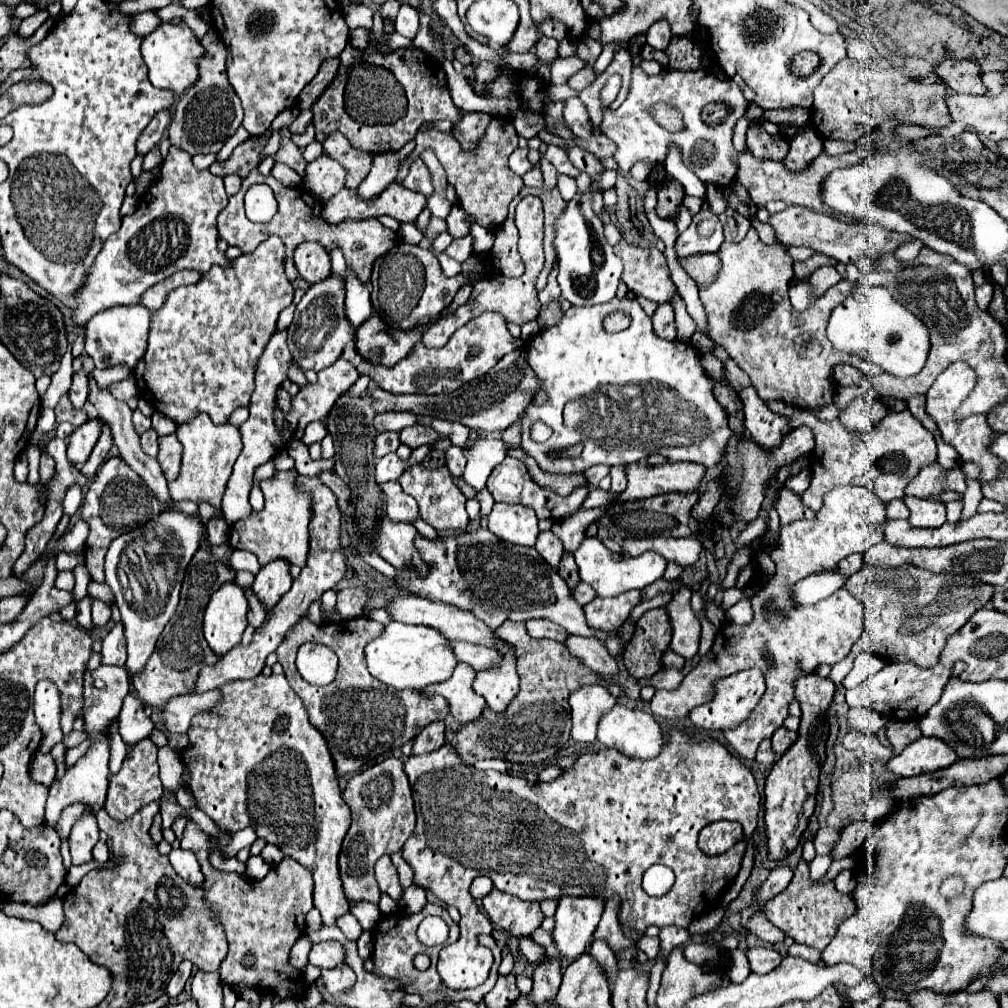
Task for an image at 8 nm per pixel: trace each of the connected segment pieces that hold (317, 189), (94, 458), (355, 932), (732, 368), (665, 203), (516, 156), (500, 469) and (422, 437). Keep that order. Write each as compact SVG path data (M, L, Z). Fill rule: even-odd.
M317 157L307 165L307 177L303 179L303 185L325 203L345 187L345 179L347 169L343 169L343 165L331 157Z
M103 423L103 433L101 433L101 437L99 437L99 441L97 441L93 453L89 455L89 459L87 459L85 465L81 467L81 475L85 475L89 481L93 481L93 477L95 477L97 469L101 467L101 463L105 461L105 457L107 457L111 445L113 445L113 439L111 439L111 433L109 433L109 425Z
M351 913L339 917L339 919L337 919L337 927L343 931L343 935L345 935L349 941L357 941L357 939L361 937L361 933L363 933L363 927L359 925L359 921L357 921Z
M728 359L723 363L725 367L725 374L731 383L733 383L734 388L742 389L752 386L752 383L747 374L741 370L732 359Z
M667 177L661 185L657 185L657 197L659 197L659 203L657 203L657 215L663 217L663 219L671 219L675 215L675 209L677 205L681 203L685 191L683 191L683 185L673 179L673 177Z
M515 149L509 157L509 167L517 173L517 175L525 175L527 171L533 169L531 161L527 159L527 149Z
M505 457L505 461L493 469L493 473L487 479L487 489L491 491L495 501L521 503L521 505L527 505L527 507L535 509L539 519L563 519L567 515L571 515L573 511L577 511L581 507L581 503L585 501L585 497L589 493L587 489L575 489L569 497L561 497L561 495L557 495L549 489L543 489L543 487L535 485L535 481L531 481L523 461L513 459L513 457Z
M413 425L413 427L405 427L401 431L401 443L407 443L411 449L421 447L421 445L433 445L439 437L443 437L443 435L439 435L437 431L433 431L427 425Z

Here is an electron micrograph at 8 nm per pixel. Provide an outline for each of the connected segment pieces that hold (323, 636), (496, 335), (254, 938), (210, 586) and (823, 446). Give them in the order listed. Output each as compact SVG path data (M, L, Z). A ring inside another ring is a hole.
M303 617L285 637L285 641L279 645L277 655L279 663L285 669L285 675L289 679L289 685L293 691L303 699L311 723L323 733L323 737L329 743L329 751L335 759L337 775L343 777L347 773L359 771L369 759L375 759L383 755L385 751L399 749L403 743L411 741L425 725L433 721L443 721L447 713L447 701L443 697L423 697L419 691L397 691L375 677L371 677L363 649L367 641L373 641L383 633L385 625L369 619L369 617L357 617L349 621L337 621L337 623L321 623L315 625L307 617ZM305 641L323 643L335 651L339 657L339 669L335 681L329 685L311 685L309 681L303 681L299 677L299 671L295 669L295 653L297 647Z
M483 313L475 319L471 319L467 325L463 325L445 347L441 349L427 349L425 345L415 345L413 353L399 361L395 367L385 365L371 365L369 361L363 361L357 365L357 371L361 375L367 375L375 385L381 389L387 389L387 393L423 393L423 395L439 395L439 393L451 393L459 389L459 385L487 373L491 365L495 365L503 355L517 349L521 345L519 339L511 337L507 329L507 321L501 313ZM467 355L467 361L465 361ZM413 389L413 391L405 391Z
M189 823L181 837L181 847L195 853L203 877L207 899L221 911L221 923L225 925L225 935L229 941L229 953L219 967L221 981L231 987L249 987L275 991L283 987L283 993L275 993L281 999L300 999L307 988L301 971L291 965L291 947L297 943L305 931L307 911L313 907L313 879L311 873L299 865L295 859L285 857L281 863L273 865L265 879L249 881L239 873L223 873L209 865L209 835L203 833L195 823ZM245 953L255 955L253 969L243 967Z
M197 549L195 557L191 559L191 565L187 567L183 589L181 589L181 601L179 609L175 613L175 619L167 623L165 631L159 637L159 645L155 653L151 655L147 667L143 673L133 677L133 689L139 693L139 697L157 709L163 709L171 697L183 695L183 693L193 693L195 691L195 681L199 677L199 671L207 665L213 665L219 661L219 655L215 655L201 631L201 621L203 621L203 611L209 601L209 597L223 585L223 581L233 581L235 575L217 559L211 555L207 549Z
M769 401L769 409L789 417L793 427L809 425L815 433L817 449L809 453L809 467L813 471L813 479L809 489L799 493L803 505L809 507L811 511L821 509L821 503L827 491L843 485L867 487L883 503L901 499L903 489L911 481L911 477L915 477L923 465L933 463L937 459L937 447L935 447L933 435L921 425L917 417L911 415L909 409L905 411L889 409L887 415L875 425L875 429L867 433L851 433L843 429L843 425L839 425L837 419L821 421L809 411L799 411L797 407L781 401Z

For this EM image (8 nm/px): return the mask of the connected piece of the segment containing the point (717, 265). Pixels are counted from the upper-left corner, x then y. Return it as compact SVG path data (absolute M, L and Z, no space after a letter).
M717 253L683 257L683 261L679 261L679 265L685 269L685 273L689 277L693 277L693 281L697 283L699 289L705 289L707 285L711 285L711 281L715 281L715 277L721 269L721 261L719 261Z

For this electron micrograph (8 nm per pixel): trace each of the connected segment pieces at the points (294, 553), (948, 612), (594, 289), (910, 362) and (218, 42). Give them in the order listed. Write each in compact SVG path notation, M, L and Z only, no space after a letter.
M297 469L279 471L271 479L259 483L265 495L265 507L259 513L251 513L247 519L233 523L231 527L231 547L245 549L257 555L261 565L275 561L279 557L287 559L291 565L303 567L307 563L309 549L309 523L313 513L313 497L297 485Z
M915 565L901 567L869 567L853 573L845 583L845 589L865 603L865 621L859 641L851 653L833 665L831 679L841 685L849 673L855 657L861 651L869 651L885 663L913 663L919 667L933 667L945 647L949 635L959 631L969 617L991 605L995 593L993 585L975 581L975 577L959 577L955 573L931 573Z
M603 169L601 173L597 173L591 181L591 185L583 191L577 193L565 207L565 211L555 219L555 239L553 239L553 249L557 255L557 265L559 265L559 287L563 291L563 297L571 303L571 305L595 305L595 303L607 303L615 297L617 285L621 281L621 273L623 273L623 261L621 257L615 255L613 245L607 241L605 231L603 231L603 221L601 217L593 211L593 195L595 193L605 193L607 189L615 187L617 180L617 171L613 169Z
M857 285L855 291L833 309L827 325L827 339L835 351L859 355L883 371L899 377L915 375L923 369L929 355L929 333L907 307L899 305L885 287Z
M209 29L201 39L201 45L205 49L205 55L199 59L199 81L191 89L187 89L185 95L181 95L169 125L171 143L187 151L189 155L217 153L243 121L241 101L225 75L227 49L223 45L223 39L215 29Z

